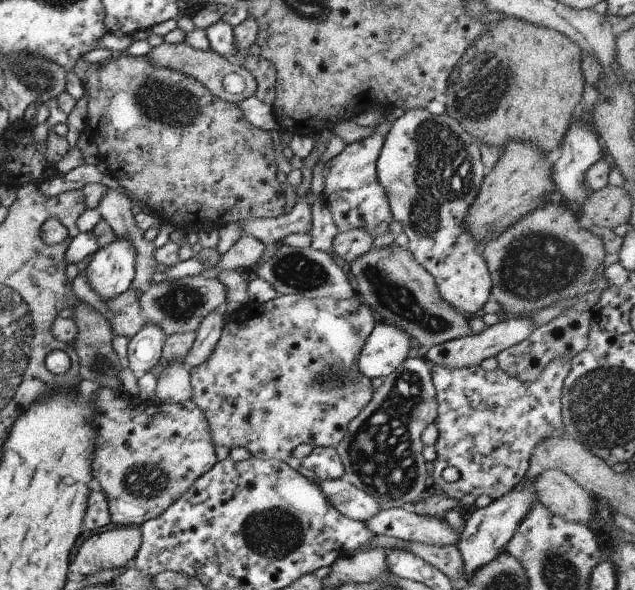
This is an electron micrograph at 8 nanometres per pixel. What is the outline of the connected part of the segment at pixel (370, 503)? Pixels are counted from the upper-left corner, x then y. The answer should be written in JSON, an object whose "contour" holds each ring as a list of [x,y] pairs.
{"contour":[[[324,480],[318,483],[318,487],[330,505],[347,518],[364,523],[370,516],[384,510],[367,492],[356,489],[346,480]]]}

